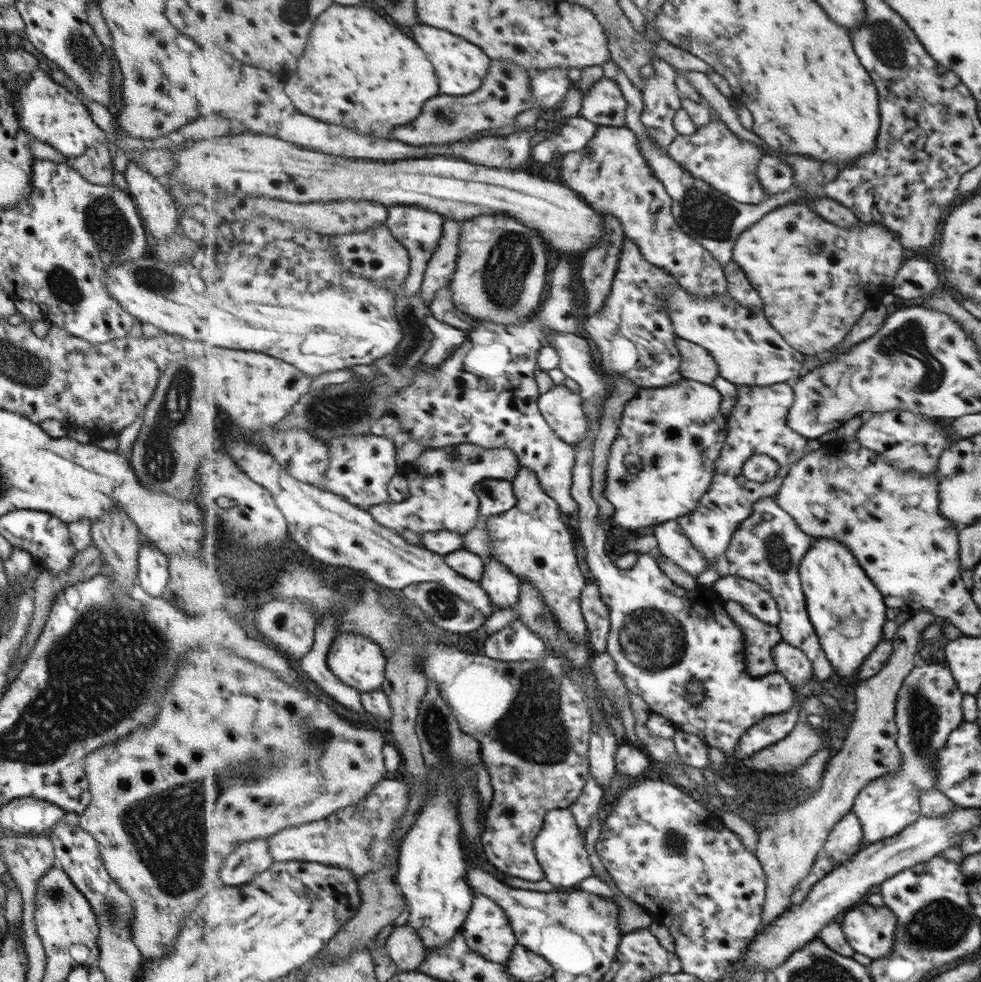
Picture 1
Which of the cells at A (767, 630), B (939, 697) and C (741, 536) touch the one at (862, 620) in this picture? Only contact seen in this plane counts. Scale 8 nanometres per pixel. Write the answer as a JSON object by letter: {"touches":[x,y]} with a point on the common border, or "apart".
{"A":"apart","B":"apart","C":{"touches":[808,610]}}

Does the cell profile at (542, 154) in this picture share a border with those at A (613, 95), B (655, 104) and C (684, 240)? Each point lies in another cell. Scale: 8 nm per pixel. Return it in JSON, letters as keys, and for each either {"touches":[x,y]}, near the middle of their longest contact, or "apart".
{"A":{"touches":[589,119]},"B":"apart","C":{"touches":[585,146]}}

